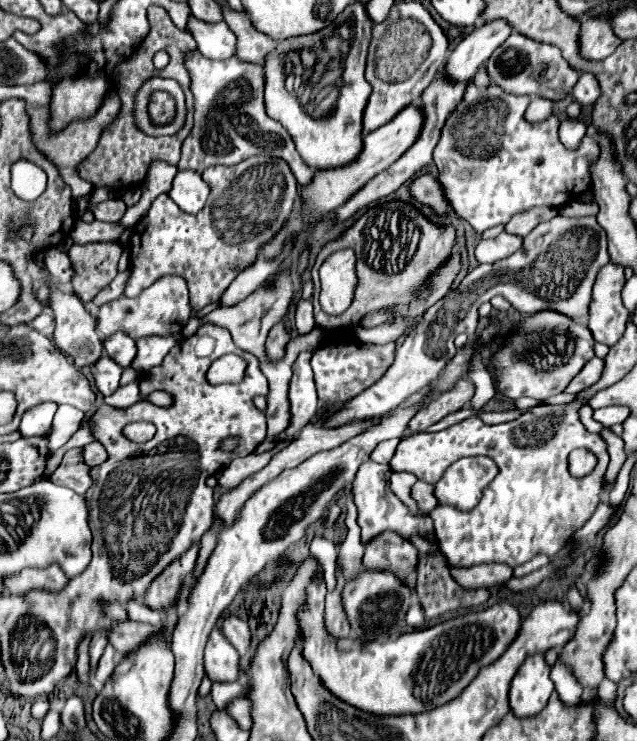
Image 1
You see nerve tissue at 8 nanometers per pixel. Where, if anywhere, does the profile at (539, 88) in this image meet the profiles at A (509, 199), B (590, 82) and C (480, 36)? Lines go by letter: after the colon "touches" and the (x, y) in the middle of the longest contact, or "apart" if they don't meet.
A: touches (511, 92)
B: touches (575, 83)
C: touches (497, 47)

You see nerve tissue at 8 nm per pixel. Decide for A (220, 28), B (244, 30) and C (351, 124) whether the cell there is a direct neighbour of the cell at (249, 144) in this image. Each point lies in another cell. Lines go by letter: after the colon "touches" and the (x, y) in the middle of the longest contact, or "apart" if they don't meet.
A: touches (213, 59)
B: touches (247, 61)
C: touches (280, 123)

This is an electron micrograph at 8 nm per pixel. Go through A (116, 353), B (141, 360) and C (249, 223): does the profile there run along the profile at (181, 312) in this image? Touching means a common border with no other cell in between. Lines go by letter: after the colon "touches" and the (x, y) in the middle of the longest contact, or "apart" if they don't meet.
A: touches (120, 332)
B: touches (157, 336)
C: touches (162, 277)

